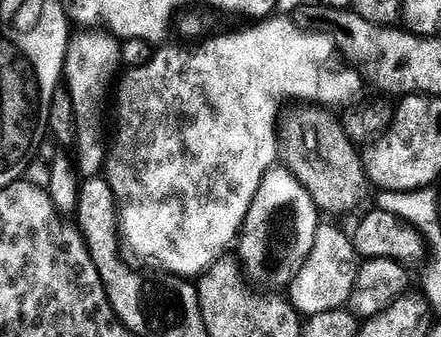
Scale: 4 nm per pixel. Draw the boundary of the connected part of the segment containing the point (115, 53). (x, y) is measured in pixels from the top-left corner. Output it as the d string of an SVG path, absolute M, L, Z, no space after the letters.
M87 29L77 34L74 34L69 40L69 52L65 54L63 79L71 93L81 142L83 141L81 163L79 159L80 174L85 177L97 177L102 174L106 153L106 148L102 144L101 147L97 144L97 130L101 127L101 102L108 95L110 98L111 84L118 78L119 72L122 70L121 43L114 36L99 29Z

